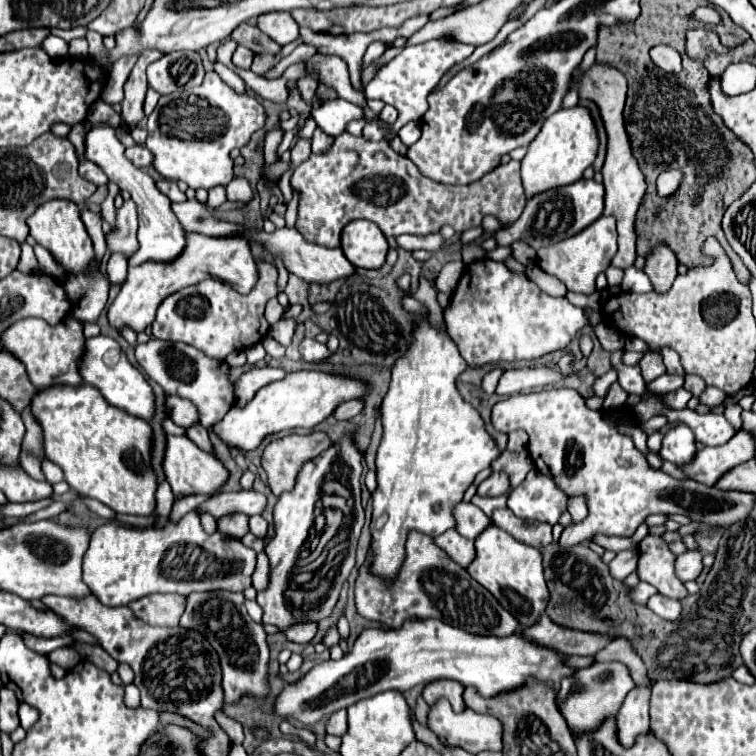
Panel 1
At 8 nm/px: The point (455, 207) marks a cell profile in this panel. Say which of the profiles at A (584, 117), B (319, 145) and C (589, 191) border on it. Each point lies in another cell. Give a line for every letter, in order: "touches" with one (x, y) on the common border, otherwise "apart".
A: touches (521, 182)
B: touches (325, 150)
C: touches (523, 208)

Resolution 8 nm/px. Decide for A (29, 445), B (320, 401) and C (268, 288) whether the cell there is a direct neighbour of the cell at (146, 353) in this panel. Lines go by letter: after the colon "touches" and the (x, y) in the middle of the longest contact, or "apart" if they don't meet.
A: apart
B: touches (224, 415)
C: touches (190, 345)

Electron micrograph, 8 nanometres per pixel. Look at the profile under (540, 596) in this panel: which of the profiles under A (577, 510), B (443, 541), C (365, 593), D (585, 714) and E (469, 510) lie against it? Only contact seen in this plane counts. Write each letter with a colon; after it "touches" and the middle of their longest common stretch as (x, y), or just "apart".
A: apart
B: touches (475, 555)
C: touches (493, 597)
D: apart
E: touches (483, 530)

